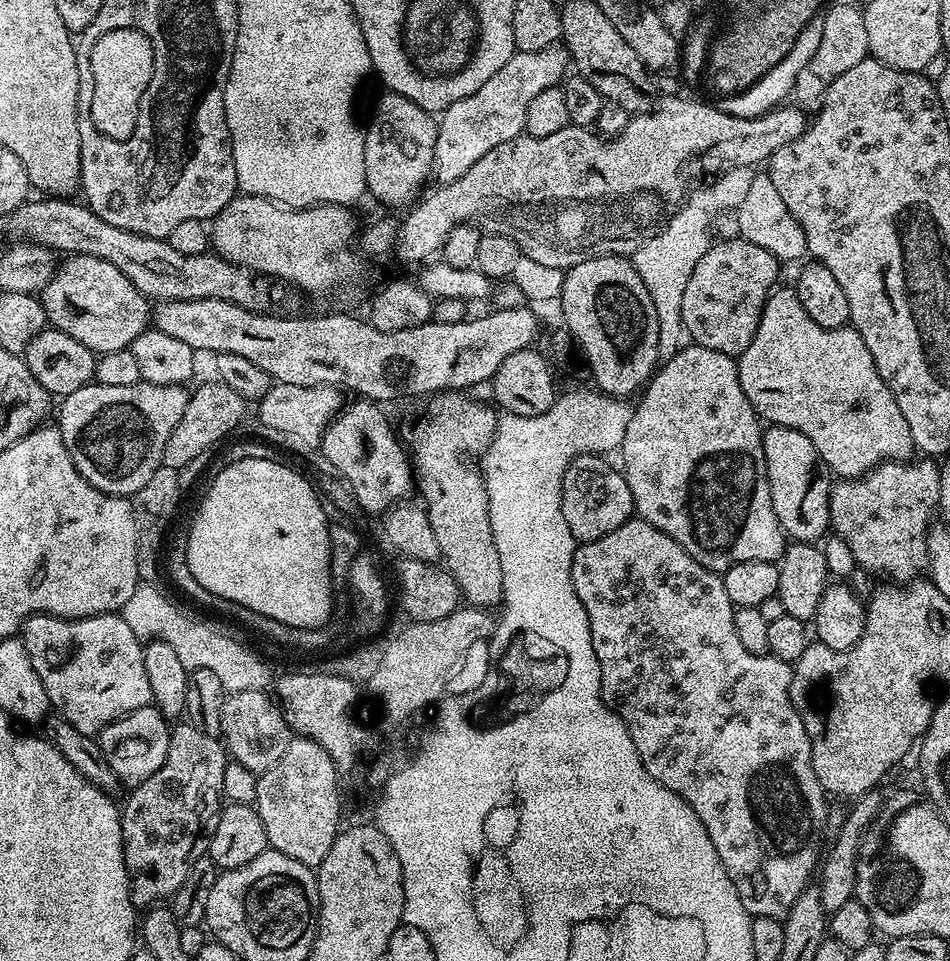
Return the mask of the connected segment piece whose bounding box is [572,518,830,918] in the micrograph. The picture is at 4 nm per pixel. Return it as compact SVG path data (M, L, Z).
M633 518L618 526L618 530L610 530L610 534L602 538L581 543L572 559L572 581L588 615L594 653L601 666L600 697L612 711L619 714L628 736L634 738L634 750L638 750L638 758L645 773L655 783L666 786L668 792L682 797L690 810L694 810L694 814L702 818L702 826L706 826L706 834L710 834L710 842L714 842L714 850L718 850L718 858L722 866L726 866L730 882L734 882L738 898L742 898L742 906L746 906L748 915L787 916L794 902L798 902L800 895L813 883L814 873L818 868L816 835L819 834L820 827L825 827L830 807L829 801L824 801L826 793L818 782L818 774L814 774L812 747L806 734L806 726L790 694L793 665L782 662L771 654L750 654L750 650L742 646L734 630L734 606L726 595L723 575L694 562L694 558L690 558L690 554L686 554L686 550L682 550L682 546L674 542L674 538L662 534L662 530L650 526L650 522L645 520Z

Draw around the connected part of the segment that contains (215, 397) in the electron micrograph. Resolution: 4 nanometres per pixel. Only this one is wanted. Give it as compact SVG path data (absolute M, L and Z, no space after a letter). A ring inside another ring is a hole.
M213 382L213 384L202 385L197 392L193 391L188 398L188 407L182 414L182 422L174 426L174 434L170 434L170 442L166 442L163 467L178 470L186 466L186 462L198 458L198 454L211 453L212 447L219 440L227 441L229 439L227 436L243 422L244 408L246 408L244 399L225 384Z

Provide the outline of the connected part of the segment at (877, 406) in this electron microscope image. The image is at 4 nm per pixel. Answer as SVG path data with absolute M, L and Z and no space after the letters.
M780 286L768 296L758 330L750 346L738 357L738 367L746 398L750 398L750 406L754 406L761 421L786 426L789 432L806 434L806 438L814 442L814 450L818 450L829 473L840 478L855 478L864 476L879 464L904 462L913 455L910 426L906 426L906 418L902 418L902 410L898 410L890 386L886 386L882 374L878 374L874 358L870 350L866 350L866 342L862 342L851 326L818 326L818 322L802 310L795 287Z

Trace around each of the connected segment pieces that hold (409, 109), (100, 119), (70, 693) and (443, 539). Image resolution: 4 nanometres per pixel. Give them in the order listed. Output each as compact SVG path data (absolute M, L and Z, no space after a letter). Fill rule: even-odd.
M389 91L383 95L364 133L366 188L370 196L372 192L374 199L388 207L385 209L404 210L417 203L420 187L433 175L437 121L433 113L410 102L410 98Z
M115 28L104 32L92 43L92 94L88 97L91 120L95 128L108 138L128 140L136 129L142 94L148 88L153 73L153 44L136 28Z
M107 612L83 616L80 620L64 620L61 616L43 614L31 616L24 621L22 639L30 654L30 662L34 662L34 670L38 670L38 678L42 678L42 686L46 686L49 705L70 722L74 730L82 730L82 734L95 737L118 718L152 704L150 681L146 679L144 665L144 644L120 614Z
M460 390L433 395L427 401L428 413L409 430L408 440L406 436L406 451L414 469L419 499L438 537L443 567L452 573L461 597L469 605L492 610L504 598L502 558L498 558L498 546L494 546L490 530L484 477L474 461L494 438L497 413L468 396L471 395Z

